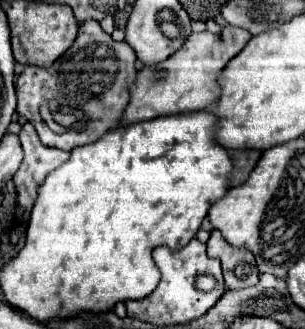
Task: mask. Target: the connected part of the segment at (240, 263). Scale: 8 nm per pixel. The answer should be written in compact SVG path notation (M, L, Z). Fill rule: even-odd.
M212 230L208 240L208 256L218 258L224 270L224 282L228 290L240 290L258 282L258 268L252 252L232 248L218 230Z

